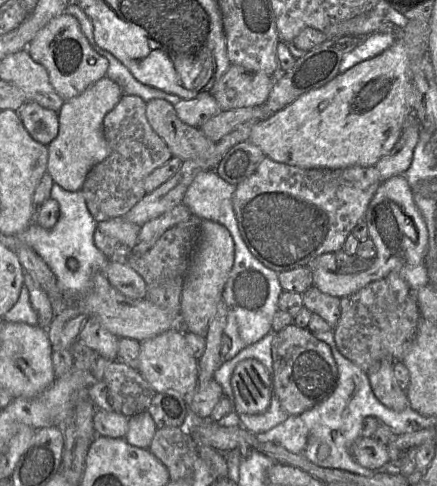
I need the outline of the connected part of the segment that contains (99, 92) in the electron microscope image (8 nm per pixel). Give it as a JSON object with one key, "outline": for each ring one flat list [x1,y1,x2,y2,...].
{"outline":[[104,77,80,95,66,101,58,112,59,132,47,145,47,172,64,190,71,192,81,190,89,171,110,154,109,142,103,131,103,120,123,95,122,88,116,82]]}

